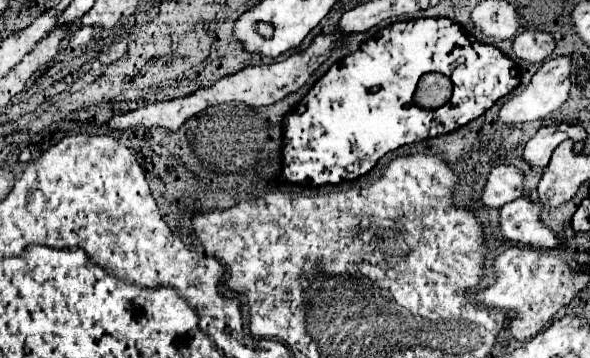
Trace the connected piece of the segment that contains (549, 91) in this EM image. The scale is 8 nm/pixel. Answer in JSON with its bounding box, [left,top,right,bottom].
[499,56,571,124]

